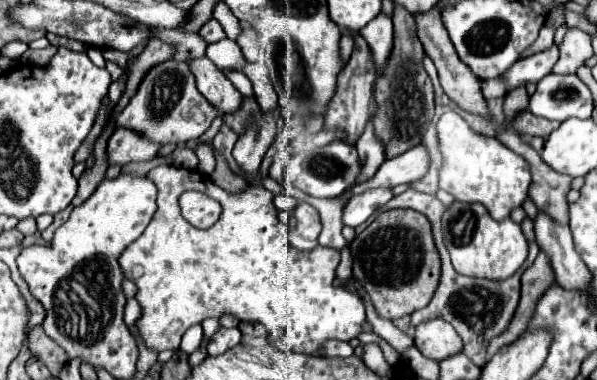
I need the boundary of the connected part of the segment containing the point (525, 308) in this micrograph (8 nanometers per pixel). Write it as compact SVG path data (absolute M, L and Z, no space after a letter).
M540 250L534 264L522 274L522 298L520 298L518 310L514 314L514 320L510 322L510 326L506 328L504 334L500 334L498 338L494 338L490 342L488 358L492 358L492 354L496 354L498 348L512 344L518 336L524 334L530 318L534 316L534 308L536 308L542 292L546 292L554 282L556 282L556 276L550 266L548 254L544 250Z

